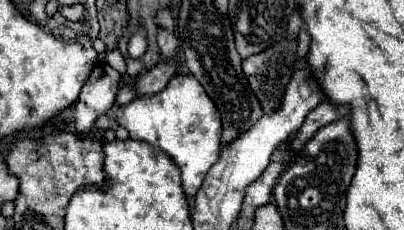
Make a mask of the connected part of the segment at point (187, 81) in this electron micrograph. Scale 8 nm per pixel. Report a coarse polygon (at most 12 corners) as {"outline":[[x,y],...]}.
{"outline":[[193,75],[115,111],[163,149],[195,197],[219,157],[221,119]]}

